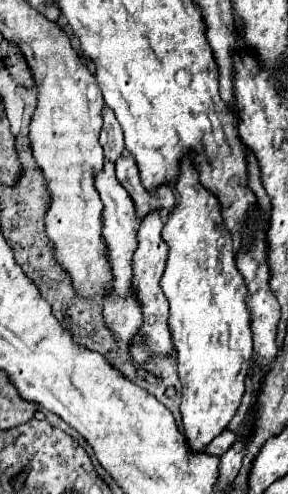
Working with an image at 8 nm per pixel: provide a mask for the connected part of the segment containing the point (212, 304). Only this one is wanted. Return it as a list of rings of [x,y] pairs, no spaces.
[[[181,161],[181,175],[175,185],[177,207],[163,227],[163,241],[169,247],[161,289],[169,301],[169,329],[177,351],[181,391],[183,433],[191,451],[203,451],[233,419],[245,393],[245,377],[251,365],[251,315],[245,303],[245,281],[235,267],[231,235],[221,227],[217,197],[201,187],[193,161]]]

